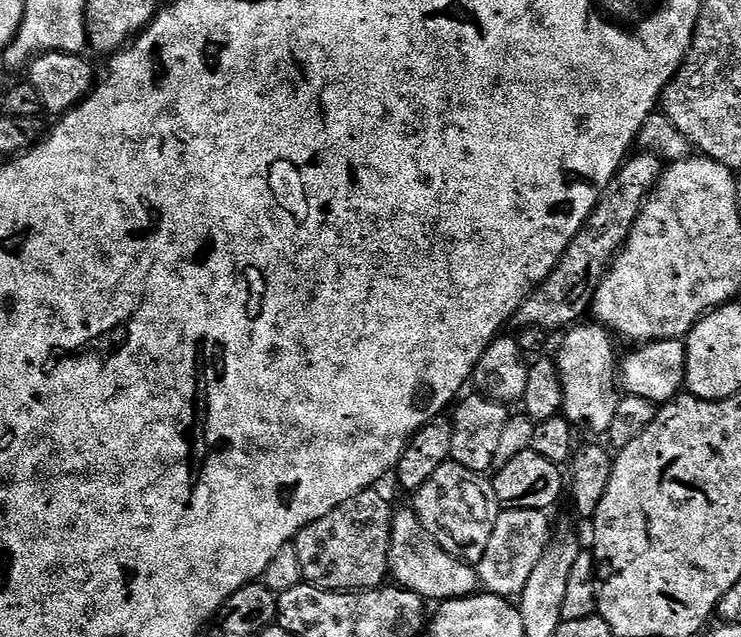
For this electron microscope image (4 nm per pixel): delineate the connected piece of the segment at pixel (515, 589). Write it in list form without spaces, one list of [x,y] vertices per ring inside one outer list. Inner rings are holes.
[[[504,508],[501,511],[498,522],[494,522],[494,534],[490,534],[490,542],[486,542],[486,554],[482,554],[479,564],[475,565],[480,588],[485,593],[516,598],[522,590],[526,590],[526,582],[534,566],[538,566],[553,539],[548,516],[543,508]]]

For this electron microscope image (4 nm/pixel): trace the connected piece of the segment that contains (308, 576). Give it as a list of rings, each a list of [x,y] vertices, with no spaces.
[[[369,490],[342,502],[318,522],[310,522],[294,541],[305,581],[331,592],[365,592],[367,588],[381,587],[390,576],[388,551],[393,511],[386,498]]]

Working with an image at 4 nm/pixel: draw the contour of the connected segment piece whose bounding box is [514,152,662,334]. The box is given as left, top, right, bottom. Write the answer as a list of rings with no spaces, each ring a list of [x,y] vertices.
[[[649,152],[629,155],[614,174],[614,178],[610,178],[610,186],[602,190],[596,208],[588,216],[582,230],[574,234],[570,246],[564,251],[554,270],[516,311],[514,324],[517,329],[540,328],[549,334],[555,334],[556,331],[559,333],[573,327],[583,317],[580,315],[591,309],[598,286],[612,267],[620,249],[630,238],[630,230],[642,206],[648,201],[648,195],[660,181],[661,171],[662,161],[659,156]]]

